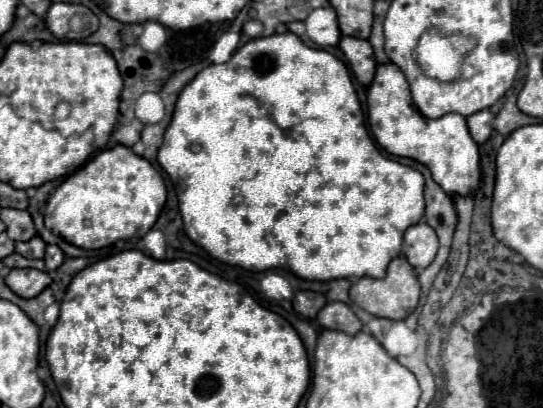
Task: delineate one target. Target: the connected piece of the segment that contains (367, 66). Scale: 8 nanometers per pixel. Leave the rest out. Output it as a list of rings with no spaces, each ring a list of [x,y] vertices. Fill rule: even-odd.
[[[341,37],[339,47],[345,53],[345,59],[351,71],[355,73],[357,81],[369,87],[377,71],[377,61],[375,61],[373,47],[369,45],[369,41],[361,41],[357,37]]]

